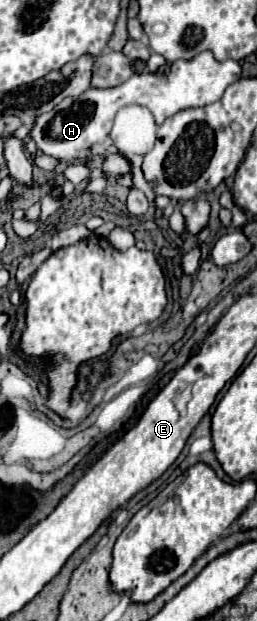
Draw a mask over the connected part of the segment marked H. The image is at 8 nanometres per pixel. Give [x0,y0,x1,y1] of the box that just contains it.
[31,52,241,164]

